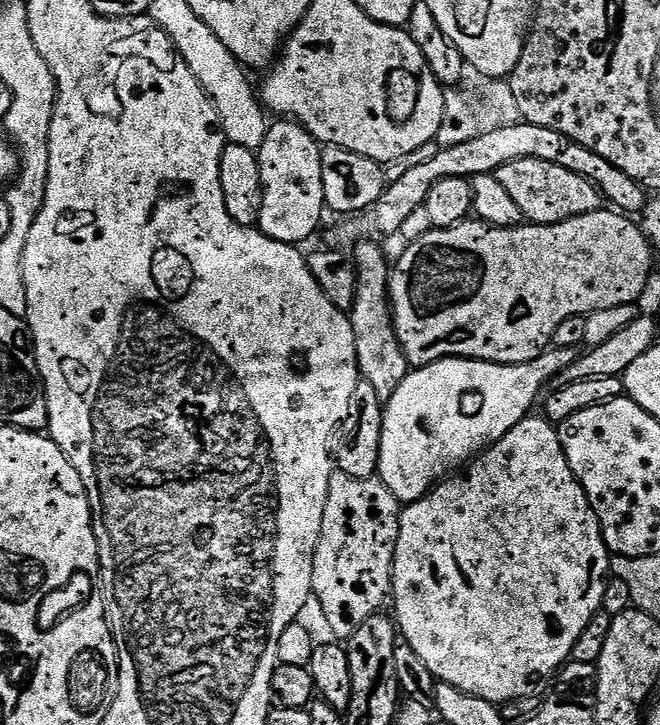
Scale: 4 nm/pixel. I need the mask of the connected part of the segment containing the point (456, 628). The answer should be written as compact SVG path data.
M529 414L524 417L524 420L518 422L516 426L496 444L489 445L479 455L475 457L463 470L457 471L455 474L449 475L447 478L440 480L439 483L425 493L420 500L409 503L400 514L400 529L398 530L398 542L394 550L394 562L392 563L392 590L390 593L391 599L396 600L396 612L394 611L394 619L399 635L402 637L403 643L409 644L414 650L414 654L418 654L418 658L422 658L422 662L426 662L426 670L430 670L430 674L436 677L441 684L449 684L458 690L462 690L471 696L482 698L486 702L497 706L505 706L511 700L520 700L528 691L531 690L532 684L539 682L543 676L559 673L564 667L566 661L571 657L574 650L574 642L578 642L578 634L582 634L582 630L586 630L586 622L590 622L604 607L604 591L610 579L610 553L604 535L600 529L600 523L596 517L595 510L590 506L588 495L584 493L584 487L578 482L578 478L574 474L574 470L570 470L570 462L564 453L564 447L560 441L560 433L557 425L553 421L545 418L540 414Z

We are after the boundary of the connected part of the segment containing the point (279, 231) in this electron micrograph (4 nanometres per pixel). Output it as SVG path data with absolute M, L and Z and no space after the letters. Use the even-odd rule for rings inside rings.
M280 118L269 123L266 138L258 149L262 170L262 210L258 227L270 238L300 246L319 230L320 219L326 215L321 149L320 141L295 120Z

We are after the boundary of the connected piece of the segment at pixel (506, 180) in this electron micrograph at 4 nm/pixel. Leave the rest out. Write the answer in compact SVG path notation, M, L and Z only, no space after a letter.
M511 160L494 175L514 197L514 202L518 202L525 221L533 224L557 224L602 208L601 194L592 183L570 170L562 170L562 166L554 166L554 162Z

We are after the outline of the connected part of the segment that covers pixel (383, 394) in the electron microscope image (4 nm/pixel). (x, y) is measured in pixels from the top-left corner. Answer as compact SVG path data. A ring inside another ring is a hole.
M360 242L355 245L356 261L356 297L350 313L354 330L354 346L356 347L356 367L361 377L378 390L381 400L387 402L398 386L408 376L410 365L402 346L398 342L396 327L392 324L392 301L388 294L390 279L390 260L376 242Z

